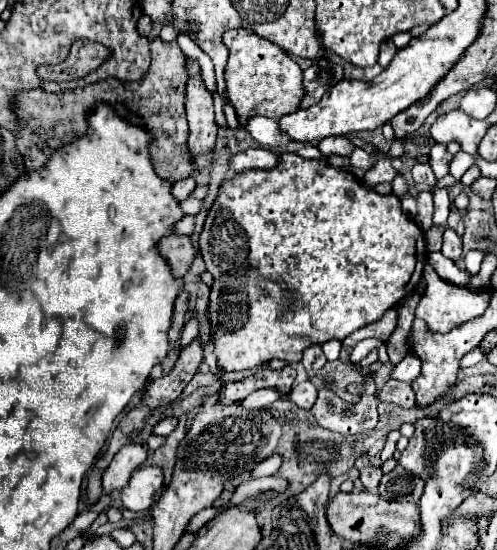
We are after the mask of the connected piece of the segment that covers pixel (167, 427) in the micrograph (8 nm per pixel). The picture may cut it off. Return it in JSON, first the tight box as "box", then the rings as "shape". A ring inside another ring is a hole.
{"box":[153,418,177,436],"shape":[[[163,418],[155,428],[153,428],[153,434],[159,434],[159,436],[169,436],[173,430],[175,430],[175,426],[177,426],[177,418]]]}

